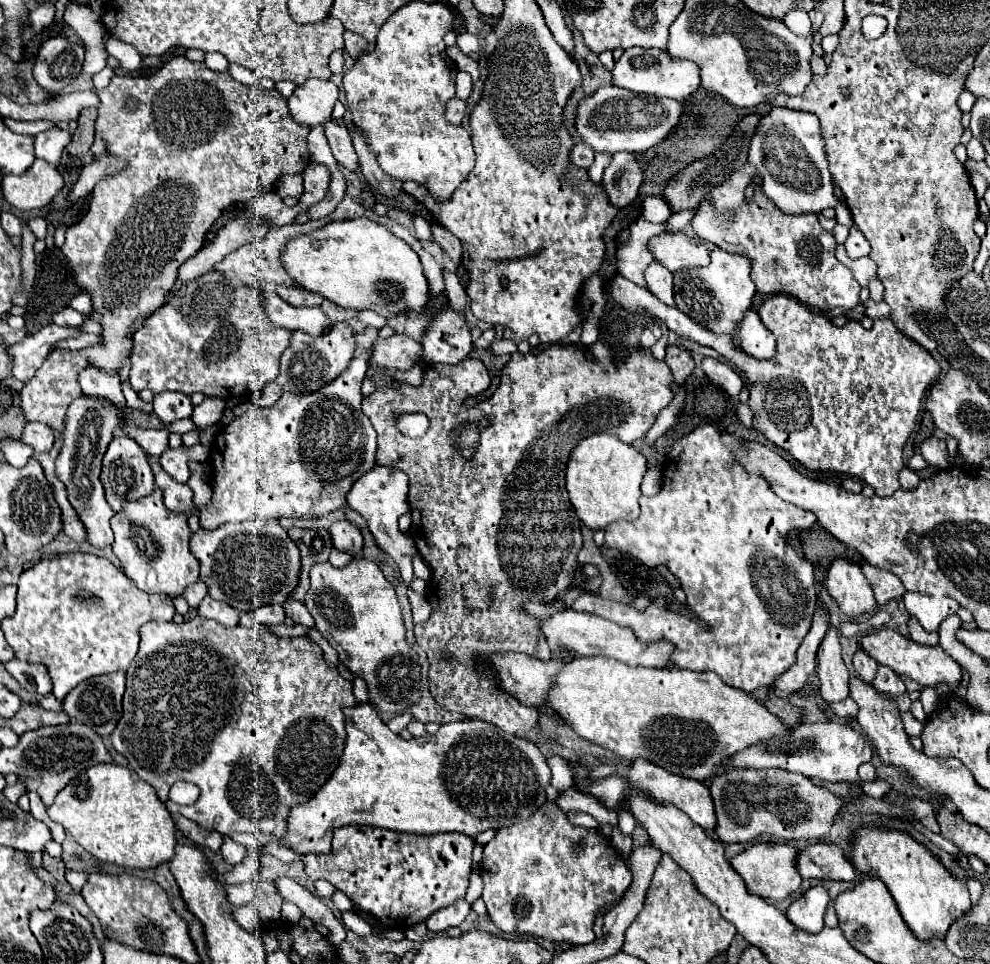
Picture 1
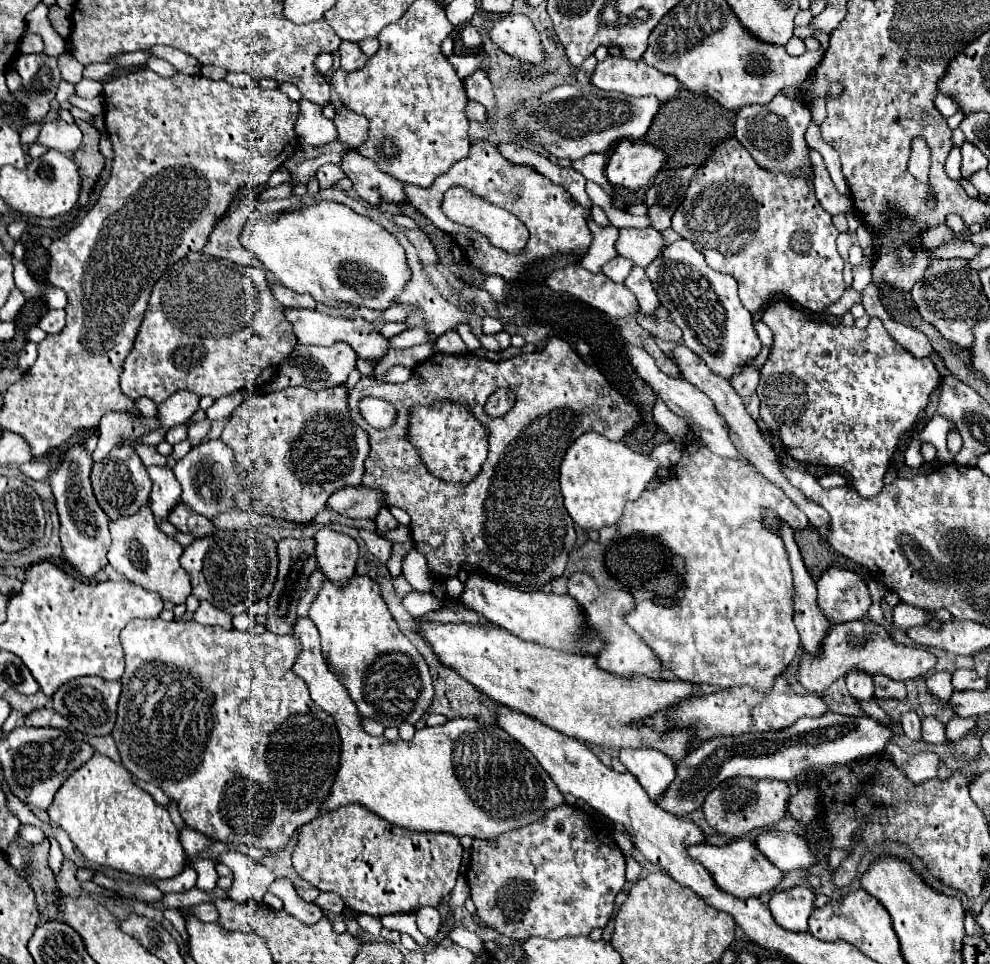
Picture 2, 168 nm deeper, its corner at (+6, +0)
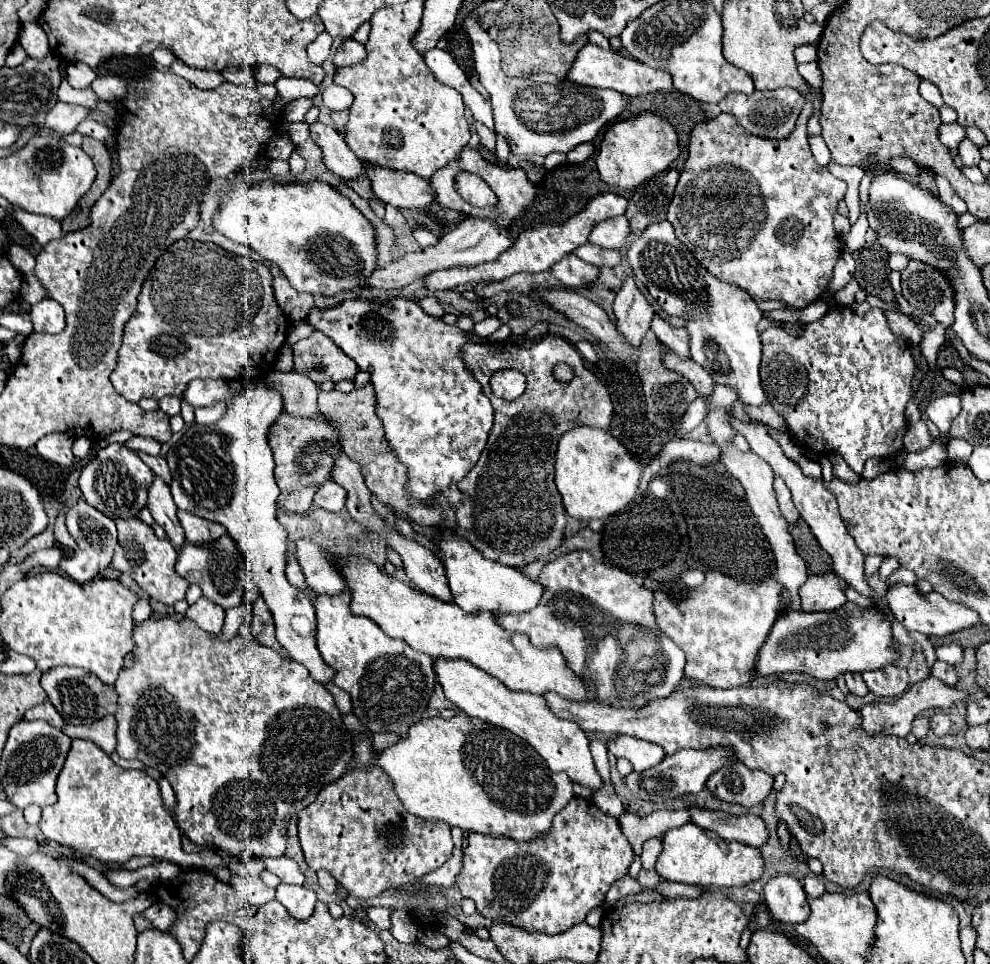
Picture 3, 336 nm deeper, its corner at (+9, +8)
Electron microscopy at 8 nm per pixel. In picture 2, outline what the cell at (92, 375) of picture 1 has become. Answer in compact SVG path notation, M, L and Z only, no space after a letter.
M136 445L134 449L140 455L140 461L142 461L144 467L150 467L150 465L168 465L168 459L162 457L156 451L156 447L152 447L152 445Z

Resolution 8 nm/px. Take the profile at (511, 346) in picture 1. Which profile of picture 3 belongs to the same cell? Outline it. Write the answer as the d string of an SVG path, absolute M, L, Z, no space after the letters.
M487 317L487 319L479 321L479 323L475 323L473 331L485 339L485 337L493 335L501 325L503 325L503 323L501 323L501 319L497 319L497 317Z

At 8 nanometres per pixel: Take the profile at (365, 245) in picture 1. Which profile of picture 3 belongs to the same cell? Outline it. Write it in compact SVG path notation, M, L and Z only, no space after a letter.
M239 183L229 195L221 195L221 199L223 207L215 215L217 231L275 263L297 291L335 297L341 291L361 289L365 279L377 269L377 237L373 223L329 183Z

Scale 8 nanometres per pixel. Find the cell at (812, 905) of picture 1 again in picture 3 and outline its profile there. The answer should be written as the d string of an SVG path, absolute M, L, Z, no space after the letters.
M779 875L765 883L763 901L769 913L783 923L803 923L809 917L809 903L799 879Z

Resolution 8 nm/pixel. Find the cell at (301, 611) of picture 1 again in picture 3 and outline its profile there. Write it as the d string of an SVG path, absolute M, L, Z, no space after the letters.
M293 547L289 549L289 555L287 555L285 575L287 575L287 579L289 579L289 583L291 583L293 587L297 587L297 589L303 591L303 593L309 593L309 587L307 587L307 583L305 583L305 575L303 575L303 571L301 571L301 567L299 567L299 561L297 561L297 557L295 557L295 549L293 549Z

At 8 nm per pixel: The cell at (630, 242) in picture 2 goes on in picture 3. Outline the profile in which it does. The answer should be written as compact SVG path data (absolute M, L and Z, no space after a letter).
M625 215L607 219L605 223L597 225L597 231L591 231L589 243L605 247L605 249L621 249L627 245L627 239L631 235L631 225Z

